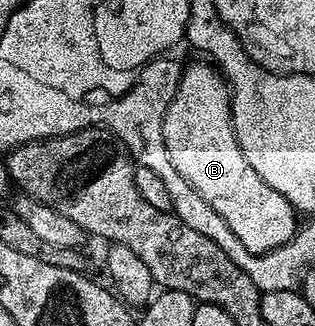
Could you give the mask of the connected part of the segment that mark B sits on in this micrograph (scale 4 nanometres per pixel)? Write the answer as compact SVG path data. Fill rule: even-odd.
M204 59L183 66L178 91L162 119L162 139L174 171L226 219L242 247L252 253L269 253L296 236L298 211L242 155L232 126L230 86L223 73Z

